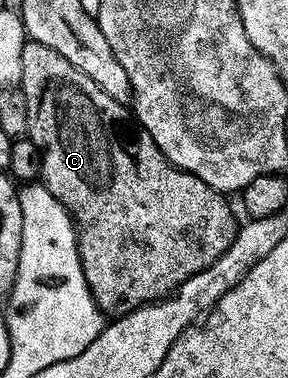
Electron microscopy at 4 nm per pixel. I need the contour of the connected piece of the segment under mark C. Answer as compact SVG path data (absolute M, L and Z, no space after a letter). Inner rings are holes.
M34 39L25 42L22 46L22 78L18 87L24 93L28 107L26 136L40 150L39 179L48 187L50 194L54 194L54 198L58 198L58 202L62 202L64 209L72 215L72 223L76 226L76 245L80 251L80 261L88 283L88 293L94 298L94 302L100 307L105 317L119 318L128 312L133 312L136 308L143 308L145 304L151 304L175 292L180 284L186 282L192 275L198 274L199 271L206 270L208 266L221 258L222 254L226 253L227 248L234 242L238 231L236 216L232 213L231 206L228 205L229 197L223 192L212 189L194 174L184 172L172 165L158 150L158 146L154 144L150 134L139 126L133 126L134 120L131 115L124 116L125 105L110 98L110 94L106 94L106 90L102 90L90 78L86 78L86 74L82 74L82 70L78 70L73 64L66 62L66 58L62 58L62 54L58 54L58 50L50 50L50 46L42 46L42 42ZM130 126L132 129L128 132L127 148L124 145L124 128Z

